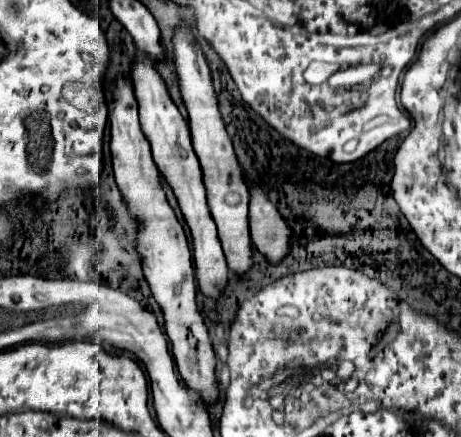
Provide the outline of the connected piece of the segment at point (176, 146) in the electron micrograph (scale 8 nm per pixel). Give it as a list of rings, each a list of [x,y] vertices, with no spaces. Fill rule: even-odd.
[[[139,53],[139,59],[135,61],[135,67],[133,67],[133,87],[135,87],[135,97],[139,103],[141,129],[143,129],[145,137],[151,145],[153,161],[155,161],[159,173],[163,175],[163,179],[167,181],[167,185],[173,189],[177,203],[179,203],[179,209],[183,213],[183,219],[191,231],[197,287],[205,297],[219,299],[227,287],[229,269],[227,269],[227,261],[225,261],[225,255],[223,255],[223,249],[221,249],[221,243],[217,237],[215,223],[209,215],[205,187],[203,187],[203,179],[201,179],[203,173],[201,173],[199,159],[197,159],[193,145],[191,145],[189,125],[181,117],[181,113],[177,111],[175,103],[169,99],[165,83],[159,77],[159,73],[155,71],[153,61],[149,61],[143,53]]]

